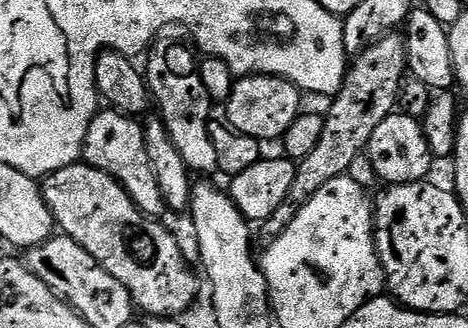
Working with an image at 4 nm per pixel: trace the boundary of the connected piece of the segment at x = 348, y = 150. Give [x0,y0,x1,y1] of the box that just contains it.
[262,34,407,241]

